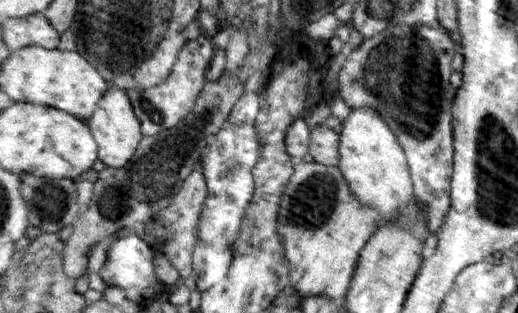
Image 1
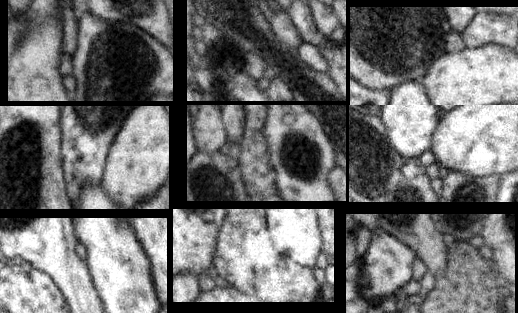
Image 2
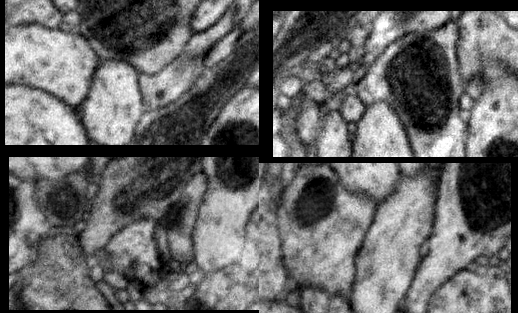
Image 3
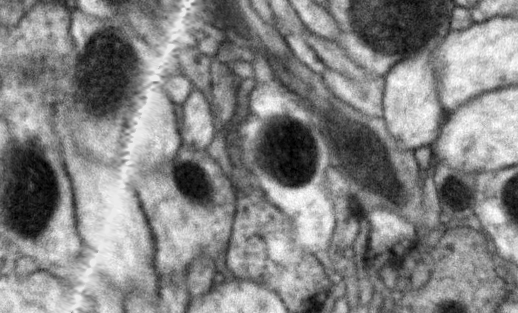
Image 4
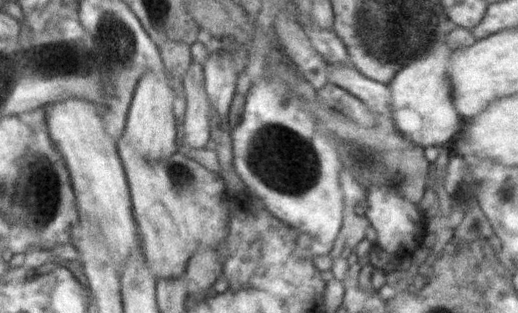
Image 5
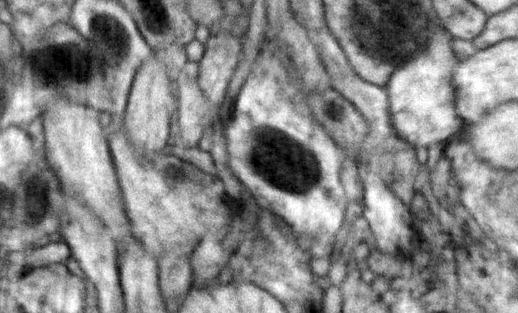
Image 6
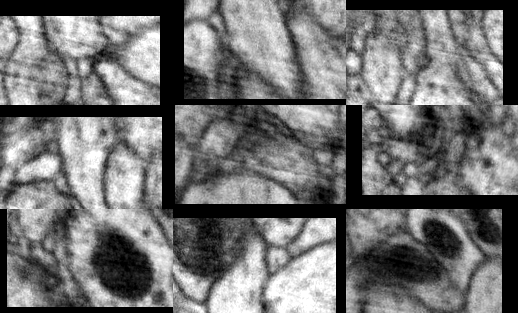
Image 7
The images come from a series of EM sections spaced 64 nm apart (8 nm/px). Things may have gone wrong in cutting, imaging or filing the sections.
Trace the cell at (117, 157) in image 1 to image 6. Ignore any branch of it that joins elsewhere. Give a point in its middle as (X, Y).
(422, 100)

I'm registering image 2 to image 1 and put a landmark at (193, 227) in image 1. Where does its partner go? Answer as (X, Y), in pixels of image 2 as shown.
(315, 213)

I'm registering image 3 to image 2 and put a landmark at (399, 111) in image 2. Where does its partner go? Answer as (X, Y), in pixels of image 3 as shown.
(126, 106)

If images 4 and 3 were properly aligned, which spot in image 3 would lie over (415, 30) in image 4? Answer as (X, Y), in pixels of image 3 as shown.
(113, 32)

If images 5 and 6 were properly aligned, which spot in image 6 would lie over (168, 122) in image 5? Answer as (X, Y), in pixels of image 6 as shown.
(161, 120)

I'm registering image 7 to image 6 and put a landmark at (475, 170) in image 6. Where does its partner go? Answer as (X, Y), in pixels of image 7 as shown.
(128, 86)

